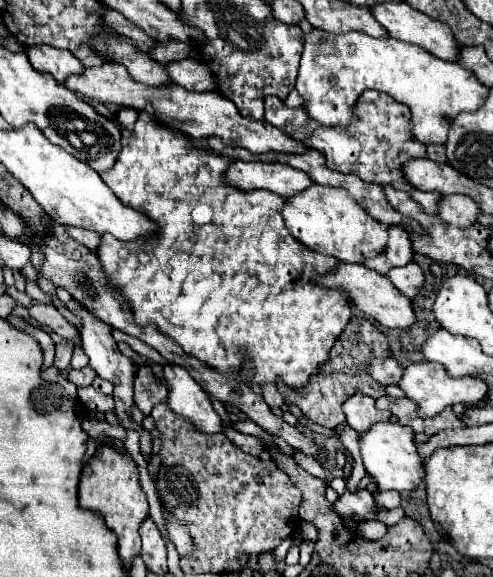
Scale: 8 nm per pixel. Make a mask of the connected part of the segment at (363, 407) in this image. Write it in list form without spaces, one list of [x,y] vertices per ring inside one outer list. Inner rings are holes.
[[[357,393],[357,395],[349,397],[343,403],[343,413],[347,417],[349,427],[353,427],[357,433],[365,433],[375,423],[389,421],[389,417],[391,417],[389,411],[379,411],[375,407],[375,399],[373,397],[363,395],[363,393]]]

